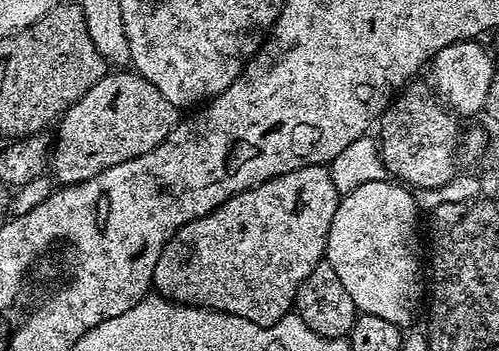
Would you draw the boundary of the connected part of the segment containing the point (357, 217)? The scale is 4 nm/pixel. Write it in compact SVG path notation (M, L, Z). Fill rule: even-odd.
M395 180L361 184L361 188L353 188L353 192L340 197L339 207L333 216L333 224L329 228L325 261L331 265L333 272L337 272L349 296L353 296L353 304L359 314L381 316L381 320L389 320L389 324L407 328L419 310L419 301L422 298L424 301L425 298L425 278L424 275L423 278L419 275L421 206L416 195L414 198L411 195L414 193L406 185L391 181Z

